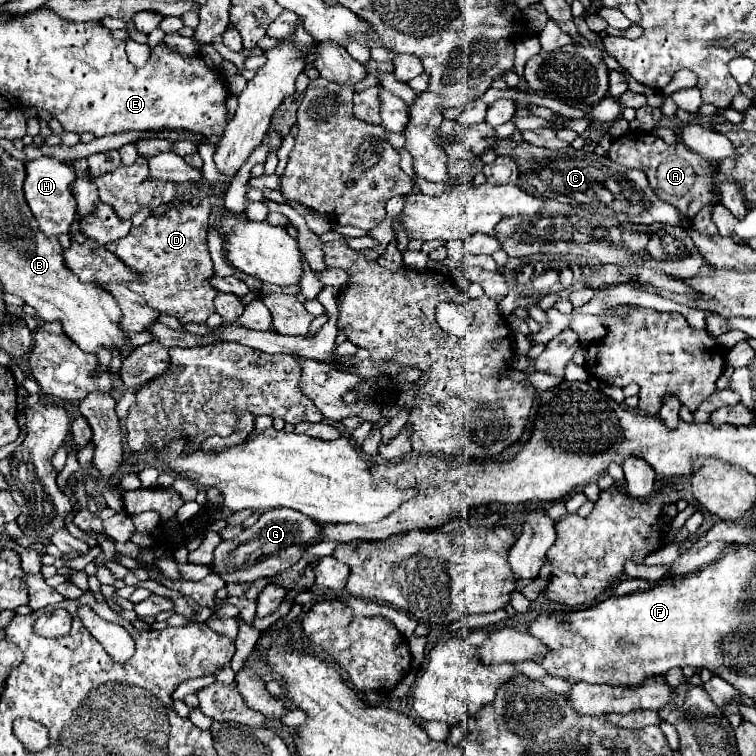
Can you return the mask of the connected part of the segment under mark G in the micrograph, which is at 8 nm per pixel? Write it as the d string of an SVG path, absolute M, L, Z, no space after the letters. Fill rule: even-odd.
M272 509L262 513L262 517L250 529L242 529L242 533L230 541L222 541L214 549L214 559L208 567L212 573L218 573L224 583L252 583L260 577L274 577L292 567L302 557L306 545L318 543L318 535L320 525L314 519L308 519L306 515L300 515L300 511ZM238 545L248 547L248 553L242 561L232 559L232 551Z

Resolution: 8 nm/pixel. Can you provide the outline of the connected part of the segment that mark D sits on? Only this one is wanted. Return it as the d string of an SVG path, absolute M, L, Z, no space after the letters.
M209 196L196 207L182 201L160 217L150 215L144 227L132 227L126 237L106 247L134 269L134 275L140 275L142 281L132 281L132 291L140 293L152 309L172 315L180 323L204 323L216 311L214 297L220 291L210 285L214 269L206 239L212 207Z

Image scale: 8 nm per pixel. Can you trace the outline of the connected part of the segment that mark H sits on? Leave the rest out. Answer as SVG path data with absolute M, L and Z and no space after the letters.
M36 159L26 163L26 181L24 181L26 201L40 225L40 231L46 237L58 237L62 233L68 233L70 225L74 223L76 199L70 191L74 179L76 179L74 171L66 163L60 163L58 159Z

